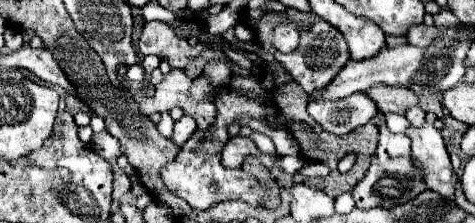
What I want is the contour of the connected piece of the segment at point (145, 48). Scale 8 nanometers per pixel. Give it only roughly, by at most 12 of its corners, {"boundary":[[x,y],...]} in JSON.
{"boundary":[[146,22],[138,48],[184,68],[208,44],[190,46],[164,22]]}

